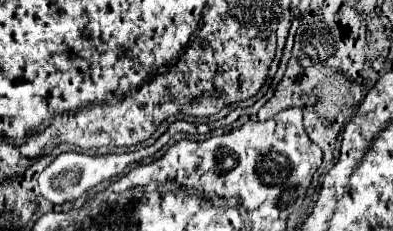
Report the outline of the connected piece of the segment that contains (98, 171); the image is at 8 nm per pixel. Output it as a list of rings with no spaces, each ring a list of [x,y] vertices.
[[[184,120],[176,121],[172,123],[167,131],[150,147],[139,148],[139,150],[133,150],[133,152],[109,152],[105,156],[99,156],[99,154],[85,154],[85,152],[75,152],[75,150],[69,150],[69,152],[61,152],[39,176],[39,186],[41,186],[41,194],[53,202],[53,204],[63,204],[63,202],[73,202],[75,198],[79,198],[83,192],[91,190],[93,186],[101,184],[103,180],[109,180],[121,172],[125,172],[125,168],[131,164],[131,162],[137,162],[141,158],[147,158],[147,156],[153,156],[163,146],[167,145],[169,140],[176,133],[180,133],[184,130],[184,133],[191,135],[197,134],[197,124],[186,122]]]

